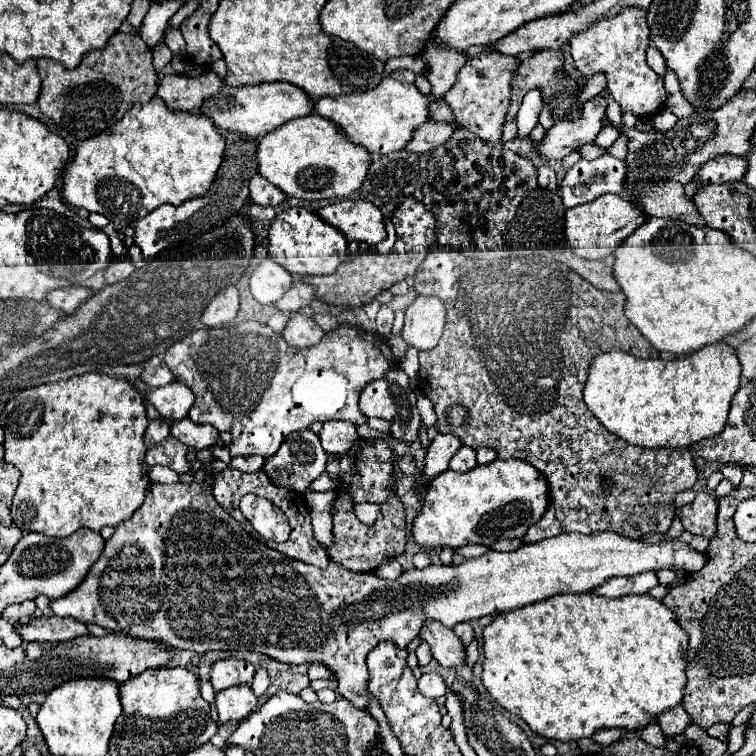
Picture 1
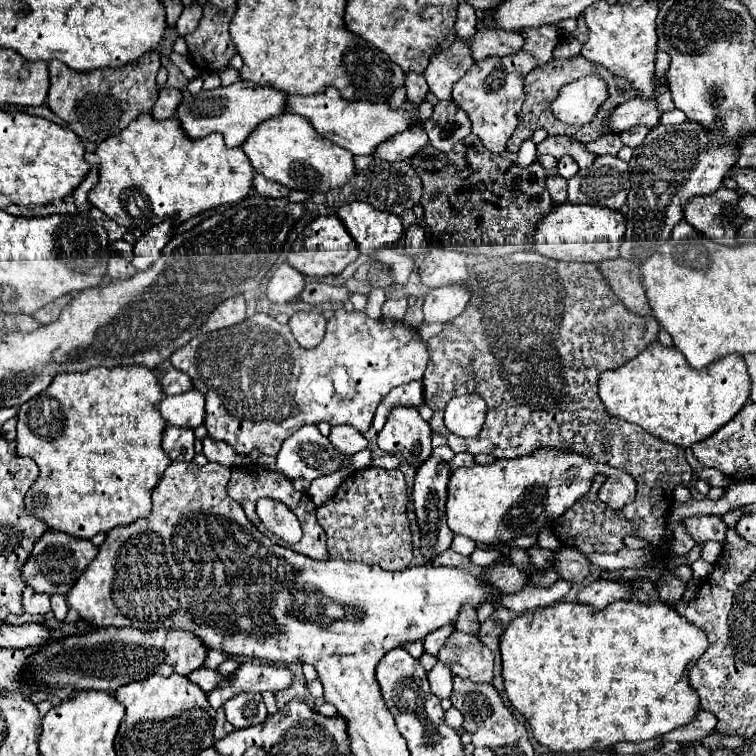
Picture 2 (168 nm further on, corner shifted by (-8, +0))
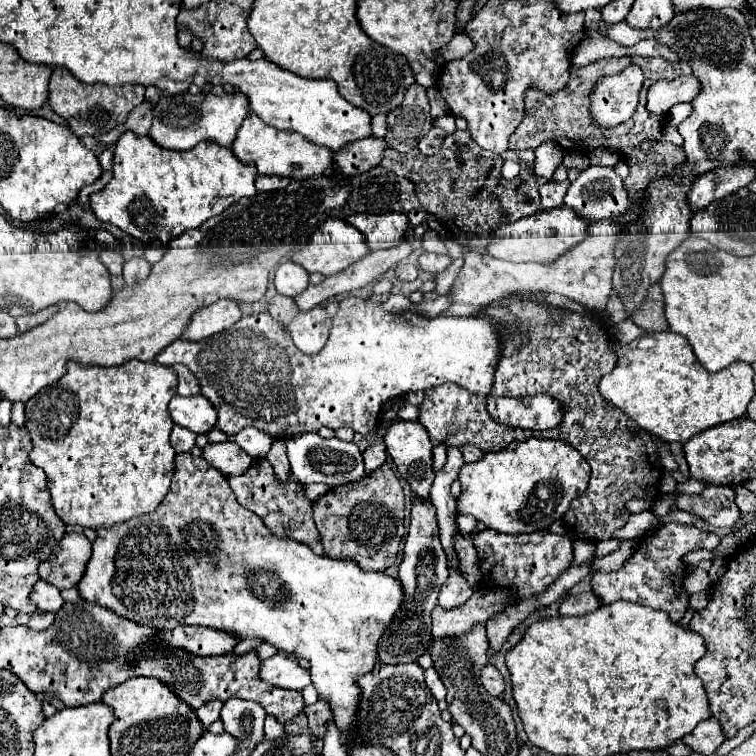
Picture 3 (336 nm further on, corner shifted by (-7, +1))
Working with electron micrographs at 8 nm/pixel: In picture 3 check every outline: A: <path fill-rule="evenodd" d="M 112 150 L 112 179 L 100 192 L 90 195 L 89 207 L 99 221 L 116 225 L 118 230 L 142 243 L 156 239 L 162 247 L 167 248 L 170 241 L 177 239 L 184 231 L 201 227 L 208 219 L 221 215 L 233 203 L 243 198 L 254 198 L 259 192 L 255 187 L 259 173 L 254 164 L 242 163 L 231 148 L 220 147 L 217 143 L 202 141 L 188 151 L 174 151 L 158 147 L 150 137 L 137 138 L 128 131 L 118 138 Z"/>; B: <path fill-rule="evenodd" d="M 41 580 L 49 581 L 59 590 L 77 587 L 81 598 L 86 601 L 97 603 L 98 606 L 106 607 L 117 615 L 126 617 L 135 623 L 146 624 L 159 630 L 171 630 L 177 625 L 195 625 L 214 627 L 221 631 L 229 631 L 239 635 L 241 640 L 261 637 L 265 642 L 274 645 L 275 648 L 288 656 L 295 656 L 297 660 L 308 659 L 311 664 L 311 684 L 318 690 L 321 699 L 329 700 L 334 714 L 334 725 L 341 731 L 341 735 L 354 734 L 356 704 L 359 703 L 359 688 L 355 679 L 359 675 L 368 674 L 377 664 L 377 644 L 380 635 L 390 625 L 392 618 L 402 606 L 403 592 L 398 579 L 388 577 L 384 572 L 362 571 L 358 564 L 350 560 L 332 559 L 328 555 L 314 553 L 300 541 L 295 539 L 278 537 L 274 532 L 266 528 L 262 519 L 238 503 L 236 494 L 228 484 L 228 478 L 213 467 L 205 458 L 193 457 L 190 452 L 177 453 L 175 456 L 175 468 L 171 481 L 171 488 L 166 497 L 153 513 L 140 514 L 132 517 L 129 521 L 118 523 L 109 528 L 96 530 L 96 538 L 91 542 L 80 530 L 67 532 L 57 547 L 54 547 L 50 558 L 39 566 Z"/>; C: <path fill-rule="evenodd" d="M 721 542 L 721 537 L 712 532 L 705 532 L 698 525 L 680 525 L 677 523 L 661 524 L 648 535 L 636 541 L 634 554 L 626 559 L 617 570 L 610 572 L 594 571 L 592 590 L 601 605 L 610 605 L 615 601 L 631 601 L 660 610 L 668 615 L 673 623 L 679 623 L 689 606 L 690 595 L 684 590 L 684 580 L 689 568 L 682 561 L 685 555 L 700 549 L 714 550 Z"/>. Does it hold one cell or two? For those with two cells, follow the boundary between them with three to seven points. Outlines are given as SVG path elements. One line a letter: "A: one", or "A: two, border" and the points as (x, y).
A: one
B: two, border (92, 542), (89, 561), (77, 586)
C: one

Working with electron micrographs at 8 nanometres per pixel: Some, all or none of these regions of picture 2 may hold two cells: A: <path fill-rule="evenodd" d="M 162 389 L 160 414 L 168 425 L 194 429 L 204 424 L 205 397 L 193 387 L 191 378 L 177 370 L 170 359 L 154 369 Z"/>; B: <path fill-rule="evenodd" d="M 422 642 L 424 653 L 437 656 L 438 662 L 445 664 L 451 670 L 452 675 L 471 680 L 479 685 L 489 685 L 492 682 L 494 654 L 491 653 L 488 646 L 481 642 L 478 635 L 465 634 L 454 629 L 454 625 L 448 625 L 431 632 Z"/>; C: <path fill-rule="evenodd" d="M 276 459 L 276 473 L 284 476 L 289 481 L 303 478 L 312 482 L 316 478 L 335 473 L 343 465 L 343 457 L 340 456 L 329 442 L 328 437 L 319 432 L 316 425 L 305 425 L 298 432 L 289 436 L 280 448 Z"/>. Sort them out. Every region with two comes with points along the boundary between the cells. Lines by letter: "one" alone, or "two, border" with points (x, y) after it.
A: two, border (193, 388), (178, 393), (163, 396)
B: two, border (453, 628), (442, 643), (437, 655)
C: one

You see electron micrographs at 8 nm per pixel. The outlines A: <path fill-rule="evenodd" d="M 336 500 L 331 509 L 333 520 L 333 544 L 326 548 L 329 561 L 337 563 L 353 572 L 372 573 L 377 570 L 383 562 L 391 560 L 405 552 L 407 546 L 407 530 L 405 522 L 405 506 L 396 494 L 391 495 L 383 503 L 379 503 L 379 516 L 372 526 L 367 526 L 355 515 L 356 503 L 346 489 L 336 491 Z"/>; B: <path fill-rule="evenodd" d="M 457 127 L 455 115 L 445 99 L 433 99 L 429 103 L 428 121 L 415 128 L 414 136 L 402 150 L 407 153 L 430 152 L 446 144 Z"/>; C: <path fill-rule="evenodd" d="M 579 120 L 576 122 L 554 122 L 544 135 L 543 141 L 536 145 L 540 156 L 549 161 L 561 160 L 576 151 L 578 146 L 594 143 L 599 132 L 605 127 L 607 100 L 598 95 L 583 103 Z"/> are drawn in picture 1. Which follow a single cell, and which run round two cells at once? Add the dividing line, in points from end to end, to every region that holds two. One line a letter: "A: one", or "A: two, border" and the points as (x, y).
A: one
B: two, border (428, 120), (453, 121), (455, 123)
C: one

